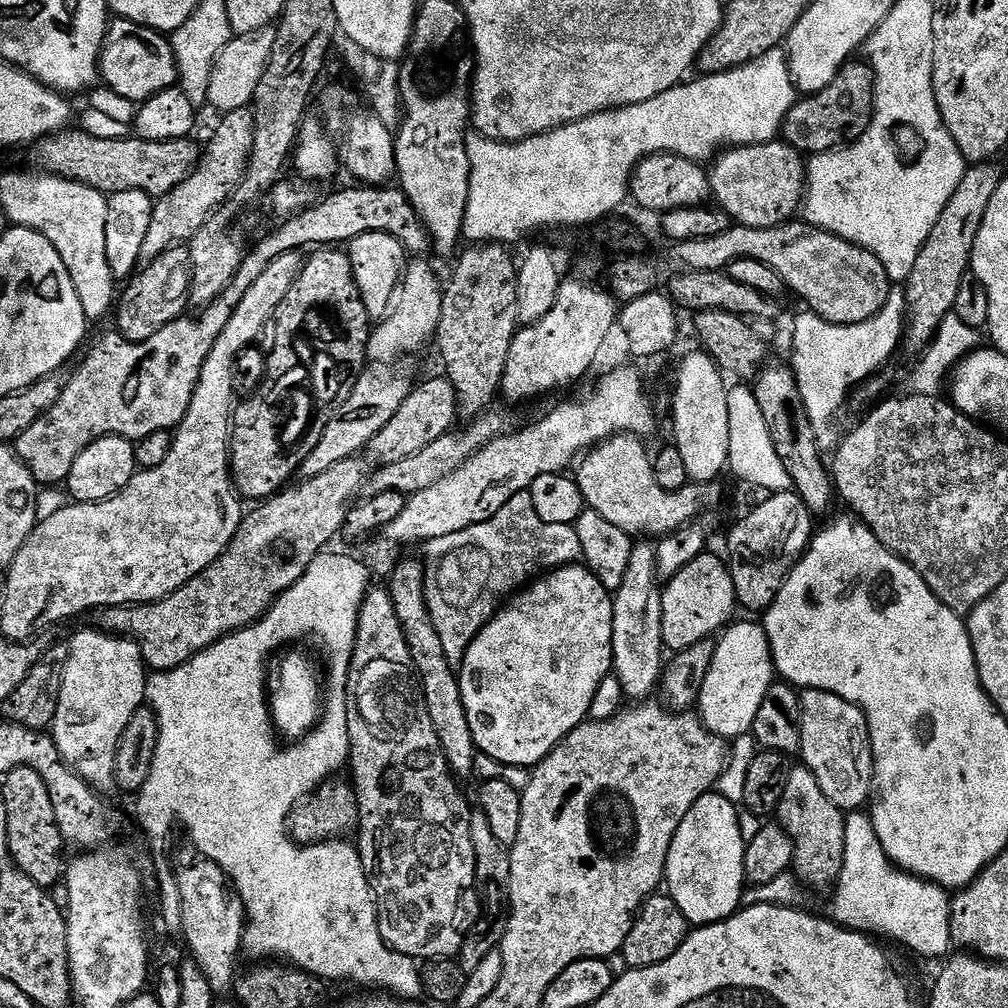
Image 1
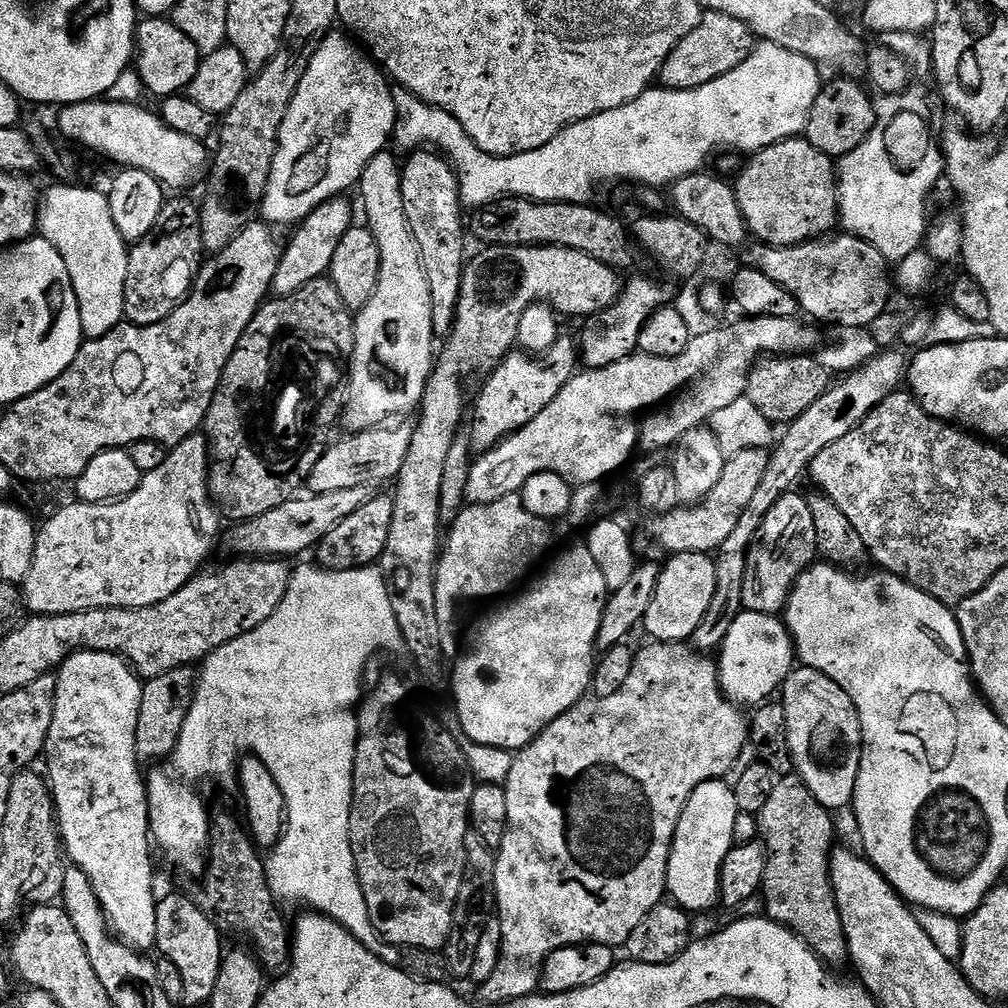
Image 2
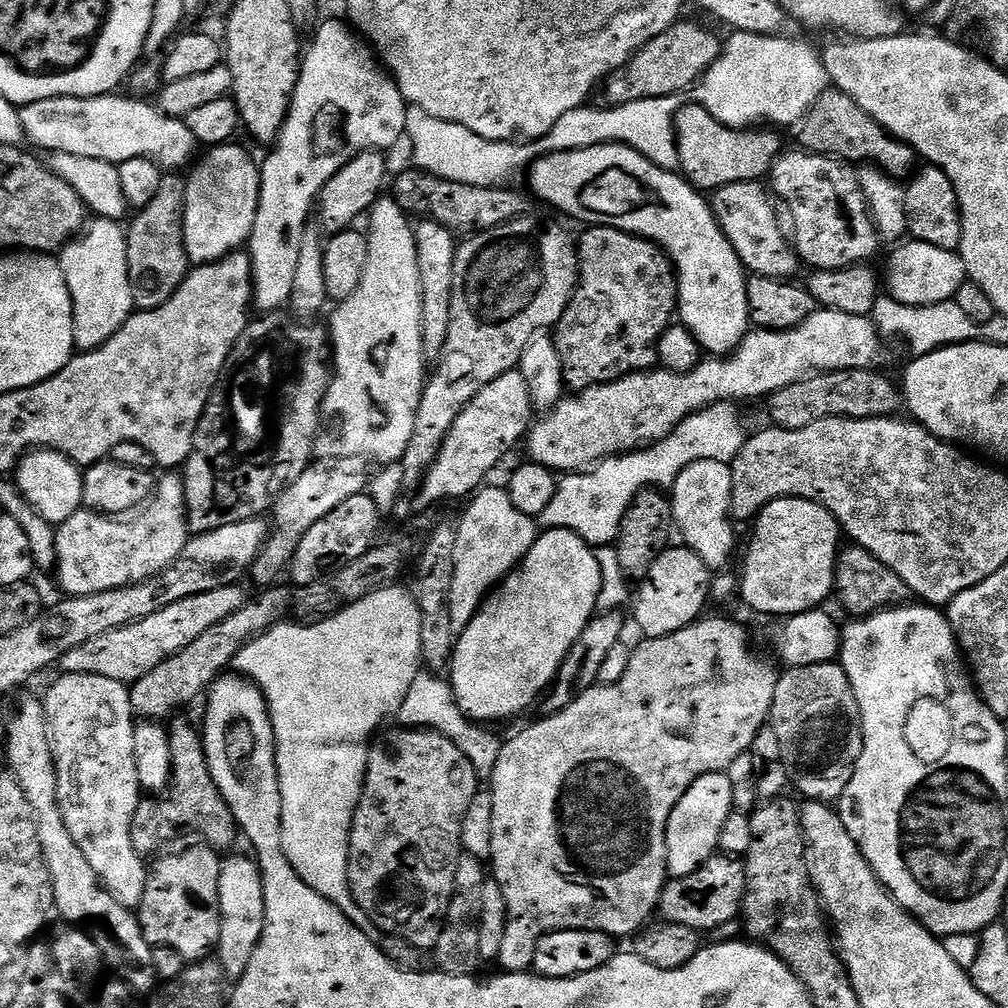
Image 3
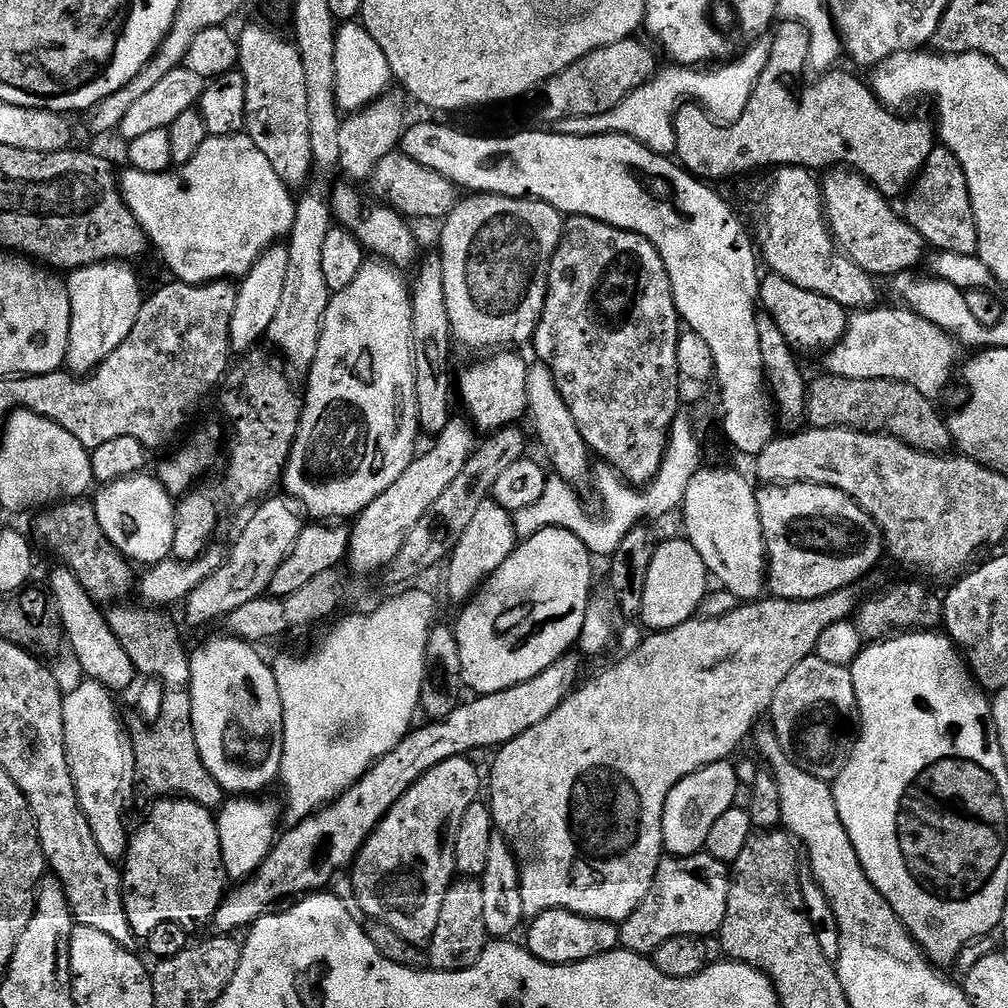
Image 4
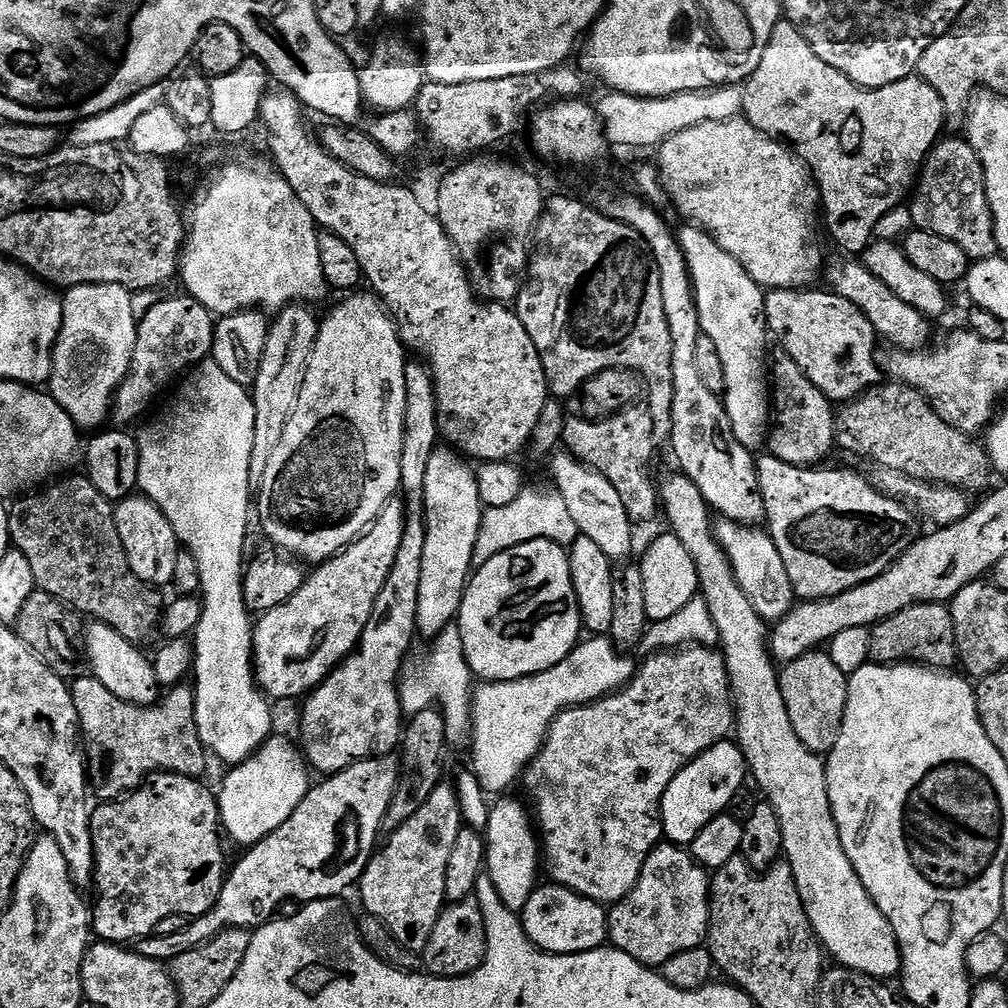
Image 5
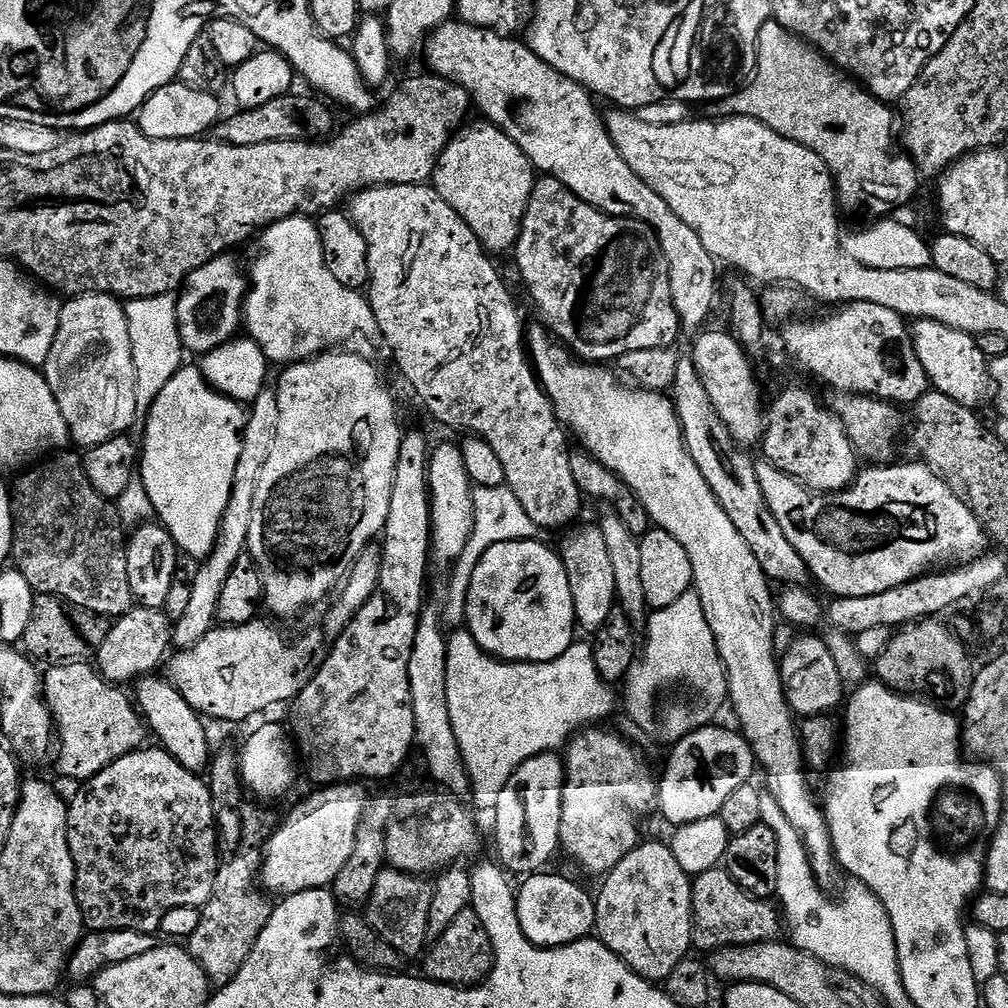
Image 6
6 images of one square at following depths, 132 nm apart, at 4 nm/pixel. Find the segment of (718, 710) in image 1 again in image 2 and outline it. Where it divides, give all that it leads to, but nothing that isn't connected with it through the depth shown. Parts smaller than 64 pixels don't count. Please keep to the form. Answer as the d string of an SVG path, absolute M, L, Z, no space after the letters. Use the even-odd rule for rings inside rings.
M747 610L734 618L730 634L718 649L720 688L737 706L759 706L771 701L781 691L785 678L797 667L796 642L788 632L788 625L779 615L771 616Z

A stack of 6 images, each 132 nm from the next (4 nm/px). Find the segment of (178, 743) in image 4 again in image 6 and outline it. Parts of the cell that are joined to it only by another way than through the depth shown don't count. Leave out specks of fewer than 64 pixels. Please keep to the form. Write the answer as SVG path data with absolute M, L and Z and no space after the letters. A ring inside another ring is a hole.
M88 662L57 664L47 670L42 676L42 695L52 713L59 743L64 743L60 748L62 775L75 782L89 780L118 762L118 758L145 747L145 721L123 687L104 679Z

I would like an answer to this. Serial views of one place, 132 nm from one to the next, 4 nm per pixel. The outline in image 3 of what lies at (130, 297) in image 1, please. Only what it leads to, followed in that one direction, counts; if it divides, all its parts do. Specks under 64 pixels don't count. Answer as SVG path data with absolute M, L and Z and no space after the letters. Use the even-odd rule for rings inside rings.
M180 174L161 175L158 194L135 213L132 225L127 225L126 258L132 287L132 303L137 309L157 308L166 303L188 277L190 261L184 241L185 177Z

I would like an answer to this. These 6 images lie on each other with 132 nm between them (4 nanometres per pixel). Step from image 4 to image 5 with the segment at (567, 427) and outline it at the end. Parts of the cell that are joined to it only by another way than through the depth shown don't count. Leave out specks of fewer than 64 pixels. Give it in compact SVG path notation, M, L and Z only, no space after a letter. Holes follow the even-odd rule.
M567 450L557 451L551 460L552 476L556 479L554 487L562 494L566 510L570 510L570 518L574 518L577 533L596 542L612 562L627 561L632 552L634 522L626 514L626 506L622 506L618 490L614 490L614 486L610 486L610 482L606 482L598 470L574 459Z

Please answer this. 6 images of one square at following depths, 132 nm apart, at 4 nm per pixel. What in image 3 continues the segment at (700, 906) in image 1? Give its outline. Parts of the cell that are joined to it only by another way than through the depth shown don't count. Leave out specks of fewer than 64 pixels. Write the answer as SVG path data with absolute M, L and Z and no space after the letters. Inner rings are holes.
M722 772L706 774L682 794L682 802L674 806L666 830L668 847L668 875L675 878L694 874L712 856L717 855L720 847L720 835L726 818L732 811L732 785Z

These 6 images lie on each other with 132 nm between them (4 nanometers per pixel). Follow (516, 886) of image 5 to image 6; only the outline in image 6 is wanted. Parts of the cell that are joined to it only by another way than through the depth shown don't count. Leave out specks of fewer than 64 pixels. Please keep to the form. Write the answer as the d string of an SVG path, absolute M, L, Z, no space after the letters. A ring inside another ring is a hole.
M539 752L534 758L522 762L522 766L514 770L510 782L502 786L502 794L498 794L494 809L497 852L495 855L509 873L539 873L549 867L552 855L561 851L563 789L564 761L556 752Z

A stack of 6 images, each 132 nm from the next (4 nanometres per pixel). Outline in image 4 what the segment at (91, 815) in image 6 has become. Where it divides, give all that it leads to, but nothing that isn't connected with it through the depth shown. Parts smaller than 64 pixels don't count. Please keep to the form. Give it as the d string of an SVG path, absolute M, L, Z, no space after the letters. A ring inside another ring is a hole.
M161 798L149 808L152 809L141 822L140 829L131 833L127 855L122 860L124 909L133 937L147 938L164 922L174 922L189 930L200 928L203 924L211 925L214 914L226 895L222 842L213 809L203 808L198 802L183 798Z

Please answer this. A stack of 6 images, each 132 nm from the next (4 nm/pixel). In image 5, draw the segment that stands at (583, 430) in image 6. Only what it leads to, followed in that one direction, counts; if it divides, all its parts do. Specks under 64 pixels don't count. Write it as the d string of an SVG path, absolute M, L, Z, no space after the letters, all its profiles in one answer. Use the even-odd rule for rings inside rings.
M675 475L665 484L663 481L659 485L662 512L663 515L664 512L668 515L668 520L672 523L671 535L678 537L682 546L690 550L690 558L694 558L694 566L700 579L700 592L710 606L714 626L718 626L719 647L724 653L728 671L734 705L734 740L740 745L744 760L748 763L751 779L756 779L755 787L762 796L764 791L763 799L772 804L777 812L784 844L783 855L787 864L794 870L794 882L798 886L798 894L804 903L808 921L816 932L816 939L820 941L823 951L829 957L832 955L836 959L833 961L841 968L861 972L881 982L887 981L887 976L899 977L900 947L894 930L886 914L882 914L882 910L878 910L878 906L870 898L866 886L862 886L854 866L850 866L850 858L846 858L846 850L842 850L840 827L834 822L830 794L826 786L825 761L807 748L802 738L798 738L798 734L794 734L794 722L790 722L790 714L786 714L786 698L782 698L778 668L770 651L769 625L754 610L754 606L750 606L750 598L742 594L742 586L738 586L738 578L734 578L734 570L730 566L728 555L716 540L714 516L702 498L698 486L694 486L694 482L690 482L686 475Z

